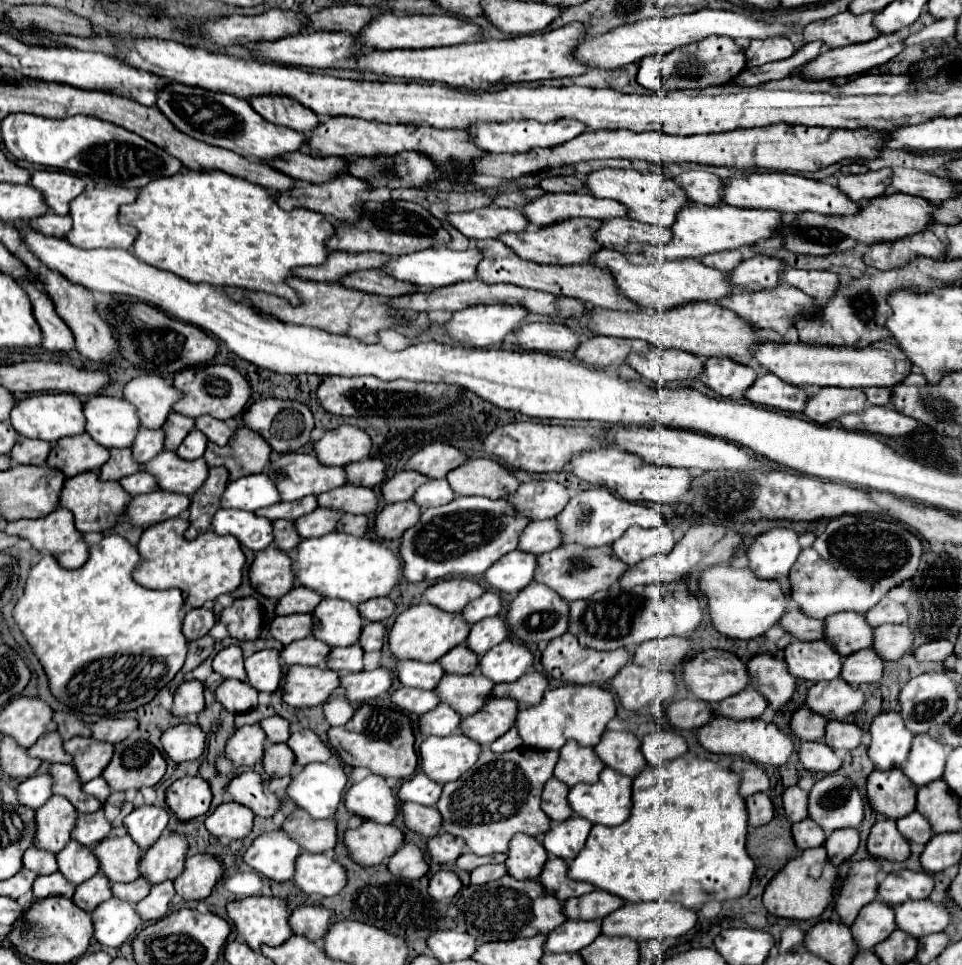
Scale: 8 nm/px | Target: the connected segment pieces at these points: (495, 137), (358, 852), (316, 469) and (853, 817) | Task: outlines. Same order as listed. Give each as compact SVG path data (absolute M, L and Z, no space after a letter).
M526 119L526 121L510 121L510 123L476 123L474 127L468 127L468 133L472 135L474 143L488 153L526 153L532 151L534 147L556 147L574 139L584 131L586 125L574 119L558 119L554 123L538 123Z
M364 821L356 829L344 831L344 845L354 863L362 867L378 865L382 859L394 855L402 845L402 831L394 825L380 825L374 821Z
M306 453L280 455L276 461L272 461L268 465L268 475L280 491L280 501L298 501L306 495L320 495L320 493L326 493L326 491L346 483L346 473L342 467L320 465L316 455L306 455Z
M836 773L826 775L816 781L808 793L808 817L816 821L826 835L844 827L860 827L864 801L850 779Z

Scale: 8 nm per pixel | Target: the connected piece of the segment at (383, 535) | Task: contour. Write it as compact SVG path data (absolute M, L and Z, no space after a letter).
M412 501L386 505L382 511L376 513L374 531L380 539L386 539L386 541L398 539L406 529L410 529L418 521L418 515L420 515L420 509L414 507Z

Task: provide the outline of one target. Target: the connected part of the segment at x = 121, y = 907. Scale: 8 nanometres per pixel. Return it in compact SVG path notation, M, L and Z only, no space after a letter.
M108 899L100 903L90 917L94 923L94 939L106 947L120 947L142 923L134 911L134 905L120 899Z

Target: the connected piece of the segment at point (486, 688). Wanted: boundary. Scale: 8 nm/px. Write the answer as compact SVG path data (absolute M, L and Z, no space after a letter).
M482 673L444 675L434 693L456 713L468 717L482 709L482 703L486 701L492 687L494 683L490 683L490 679L486 679Z

